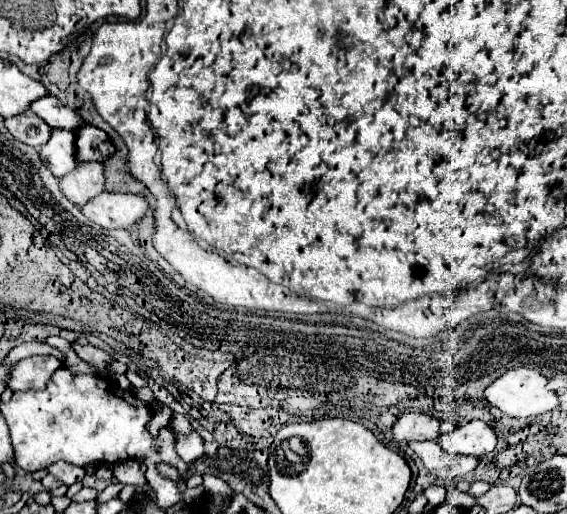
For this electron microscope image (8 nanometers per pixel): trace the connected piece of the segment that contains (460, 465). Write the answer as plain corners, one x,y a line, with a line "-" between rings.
437,440
409,442
409,448
421,458
421,462
429,470
429,474
433,474
435,478
441,478
441,480
461,478
461,476
469,474
471,470
475,470
479,464
477,458
449,454
447,450
443,450
439,446

